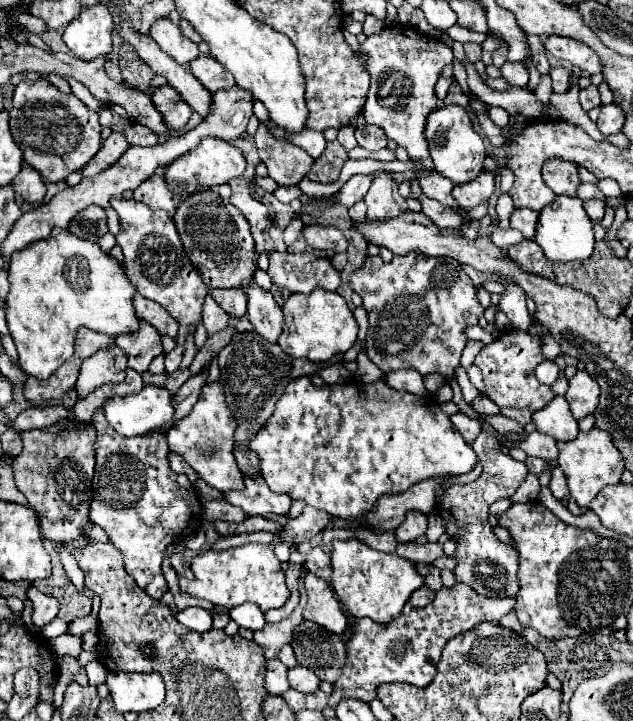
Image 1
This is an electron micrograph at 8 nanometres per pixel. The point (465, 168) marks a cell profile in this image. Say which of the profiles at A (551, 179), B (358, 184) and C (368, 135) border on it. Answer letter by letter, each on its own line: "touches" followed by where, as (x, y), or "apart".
A: apart
B: apart
C: apart

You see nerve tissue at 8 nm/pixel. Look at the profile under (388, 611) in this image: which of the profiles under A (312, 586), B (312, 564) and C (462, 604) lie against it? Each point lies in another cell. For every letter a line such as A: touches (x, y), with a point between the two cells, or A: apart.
A: touches (337, 599)
B: touches (329, 566)
C: touches (381, 623)

